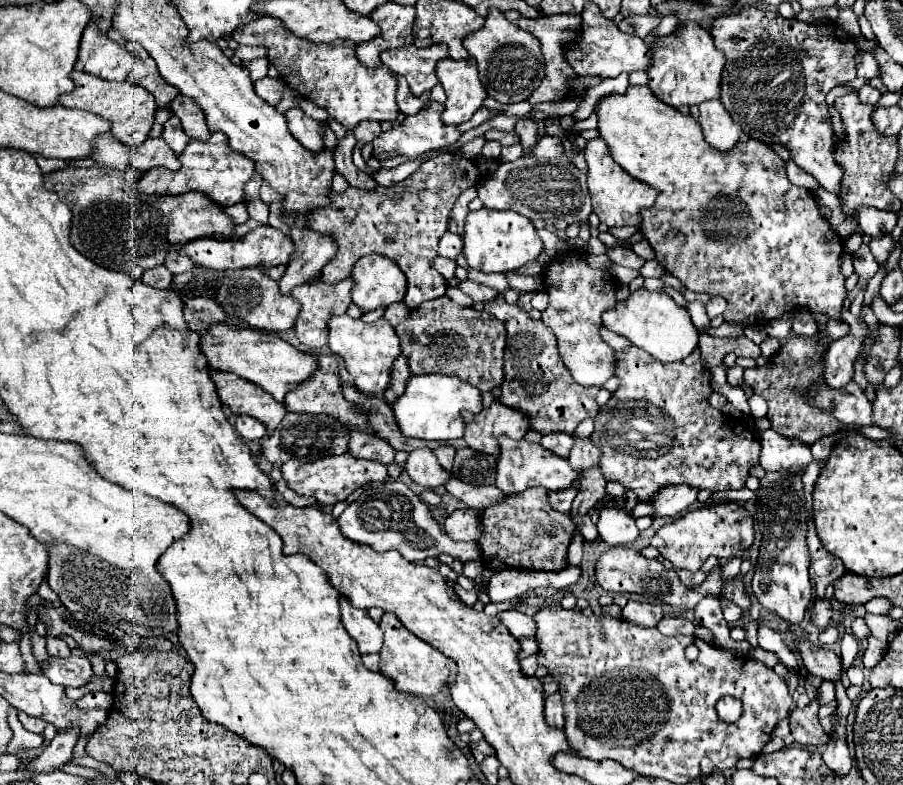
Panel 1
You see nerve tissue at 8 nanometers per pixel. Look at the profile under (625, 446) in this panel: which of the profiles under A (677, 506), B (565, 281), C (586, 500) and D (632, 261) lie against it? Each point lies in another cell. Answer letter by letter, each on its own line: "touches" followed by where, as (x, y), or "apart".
A: touches (674, 483)
B: touches (614, 363)
C: touches (602, 473)
D: apart

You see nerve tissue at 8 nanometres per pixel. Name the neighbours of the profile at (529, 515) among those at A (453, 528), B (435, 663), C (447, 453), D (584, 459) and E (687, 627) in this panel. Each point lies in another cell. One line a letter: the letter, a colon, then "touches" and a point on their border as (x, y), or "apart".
A: touches (479, 526)
B: apart
C: apart
D: apart
E: apart

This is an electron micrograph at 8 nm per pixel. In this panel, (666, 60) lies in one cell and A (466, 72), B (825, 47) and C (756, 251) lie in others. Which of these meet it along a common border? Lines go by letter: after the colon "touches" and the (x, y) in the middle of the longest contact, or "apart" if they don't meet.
A: apart
B: touches (723, 65)
C: touches (661, 99)

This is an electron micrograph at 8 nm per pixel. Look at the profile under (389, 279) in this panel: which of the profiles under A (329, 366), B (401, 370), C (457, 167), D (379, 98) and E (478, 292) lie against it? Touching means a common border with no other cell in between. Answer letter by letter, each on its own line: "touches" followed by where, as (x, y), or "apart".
A: apart
B: apart
C: touches (391, 260)
D: apart
E: apart

